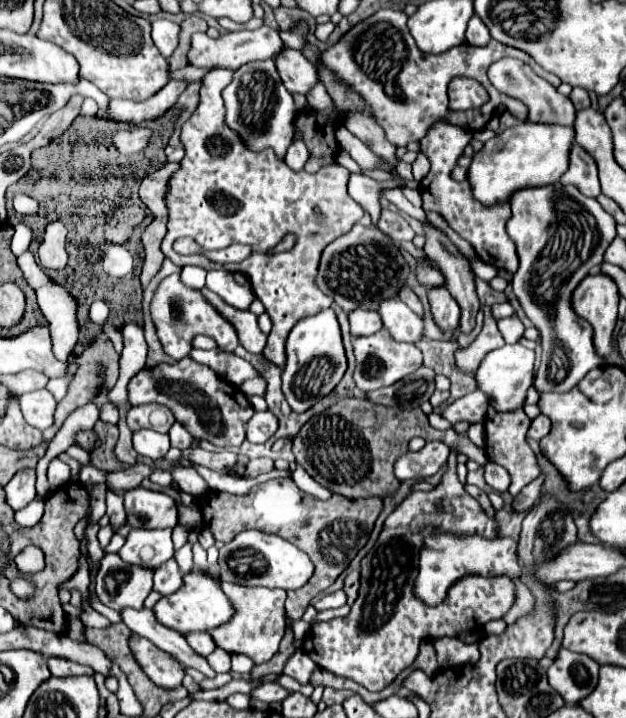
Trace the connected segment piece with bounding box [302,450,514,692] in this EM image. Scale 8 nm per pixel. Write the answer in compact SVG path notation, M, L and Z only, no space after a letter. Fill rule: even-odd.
M454 450L448 458L448 470L442 482L432 492L412 492L388 516L378 542L362 560L360 596L350 614L346 618L312 624L302 650L320 668L378 692L414 662L420 640L456 636L464 630L478 630L492 618L502 618L514 602L514 584L508 576L498 576L498 580L466 576L466 580L458 580L458 584L450 588L446 600L438 604L438 608L426 608L426 604L414 596L414 576L418 576L418 550L422 550L422 540L426 538L426 532L444 530L454 532L454 536L486 536L488 540L498 534L496 518L488 516L480 502L466 494L464 486L458 482ZM462 582L468 582L472 590Z

